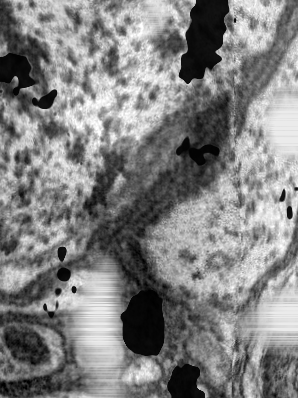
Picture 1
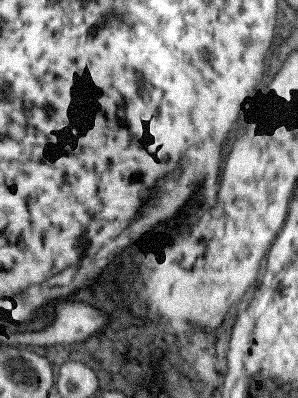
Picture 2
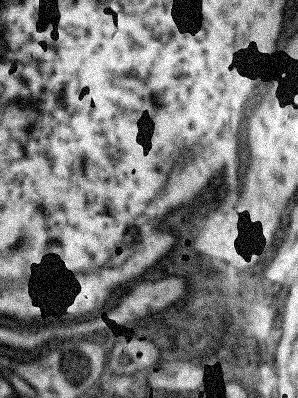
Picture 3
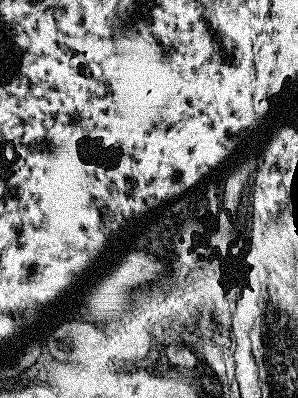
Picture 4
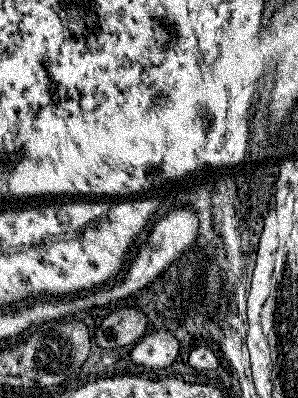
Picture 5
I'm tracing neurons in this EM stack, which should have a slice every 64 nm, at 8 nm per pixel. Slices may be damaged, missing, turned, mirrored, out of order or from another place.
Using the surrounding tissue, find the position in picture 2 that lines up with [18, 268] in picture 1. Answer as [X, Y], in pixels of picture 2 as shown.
[7, 290]

